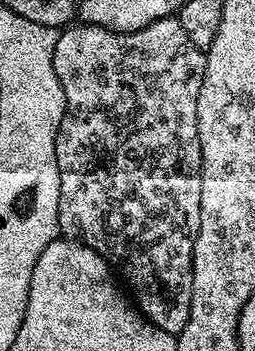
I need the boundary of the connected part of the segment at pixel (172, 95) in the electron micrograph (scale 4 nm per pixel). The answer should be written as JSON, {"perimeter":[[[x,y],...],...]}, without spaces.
{"perimeter":[[[177,16],[165,17],[131,33],[121,33],[99,25],[74,23],[59,32],[56,47],[52,51],[52,67],[60,79],[66,100],[66,110],[58,133],[54,137],[54,167],[56,176],[60,179],[58,227],[61,236],[81,241],[83,245],[87,245],[110,262],[111,266],[122,265],[121,280],[123,282],[126,280],[130,284],[129,292],[142,316],[151,325],[177,335],[188,323],[192,311],[194,244],[196,235],[200,231],[200,187],[202,186],[202,144],[198,134],[196,103],[200,99],[200,87],[204,83],[206,53],[195,47],[192,39],[188,39],[184,27],[180,27]]]}

